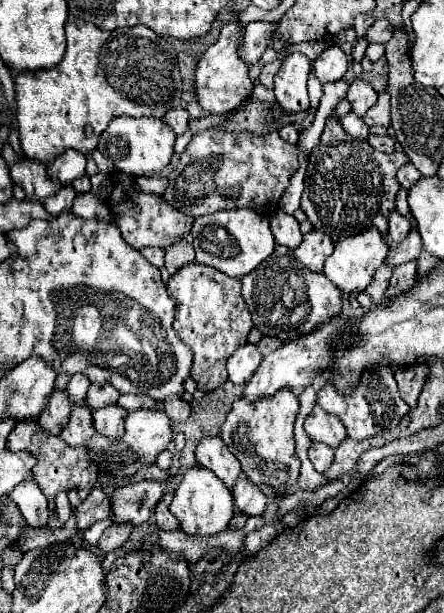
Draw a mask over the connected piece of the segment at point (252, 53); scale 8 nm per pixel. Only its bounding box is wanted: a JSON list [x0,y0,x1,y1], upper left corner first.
[240,21,276,63]

